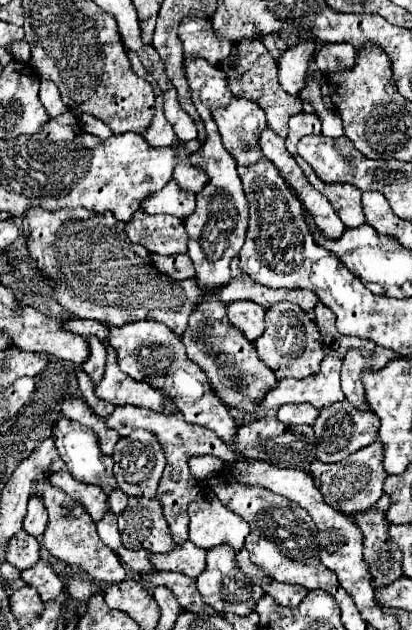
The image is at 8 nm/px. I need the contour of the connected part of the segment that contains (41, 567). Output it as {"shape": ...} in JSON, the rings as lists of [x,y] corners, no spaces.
{"shape":[[[39,559],[33,567],[23,569],[21,577],[23,577],[23,581],[27,585],[31,585],[31,587],[35,587],[39,591],[43,601],[55,599],[63,589],[63,581],[53,571],[53,567],[51,567],[51,563],[47,559]]]}

